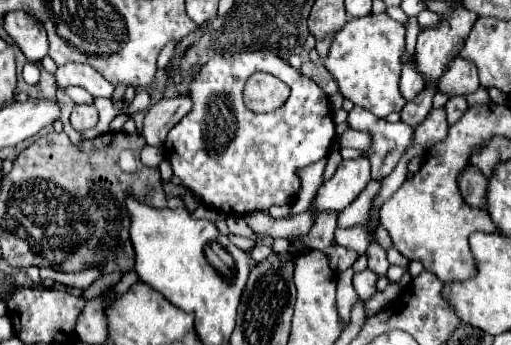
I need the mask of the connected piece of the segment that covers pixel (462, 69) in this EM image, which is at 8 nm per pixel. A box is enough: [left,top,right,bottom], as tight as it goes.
[438,56,480,96]

